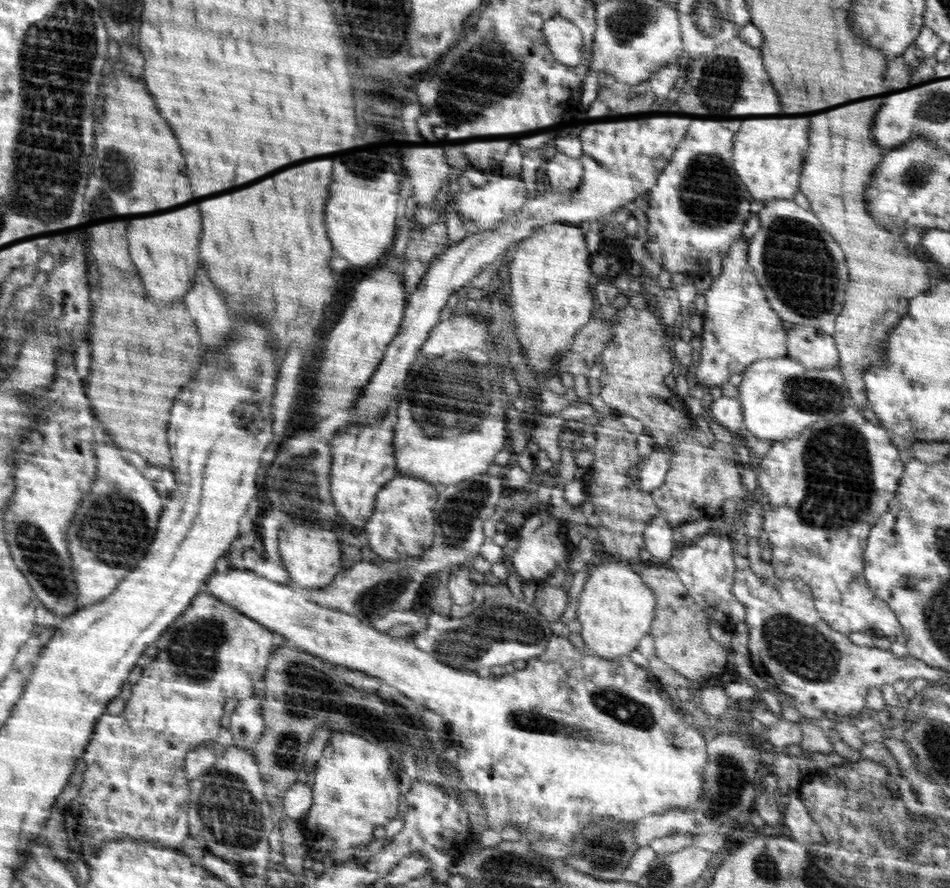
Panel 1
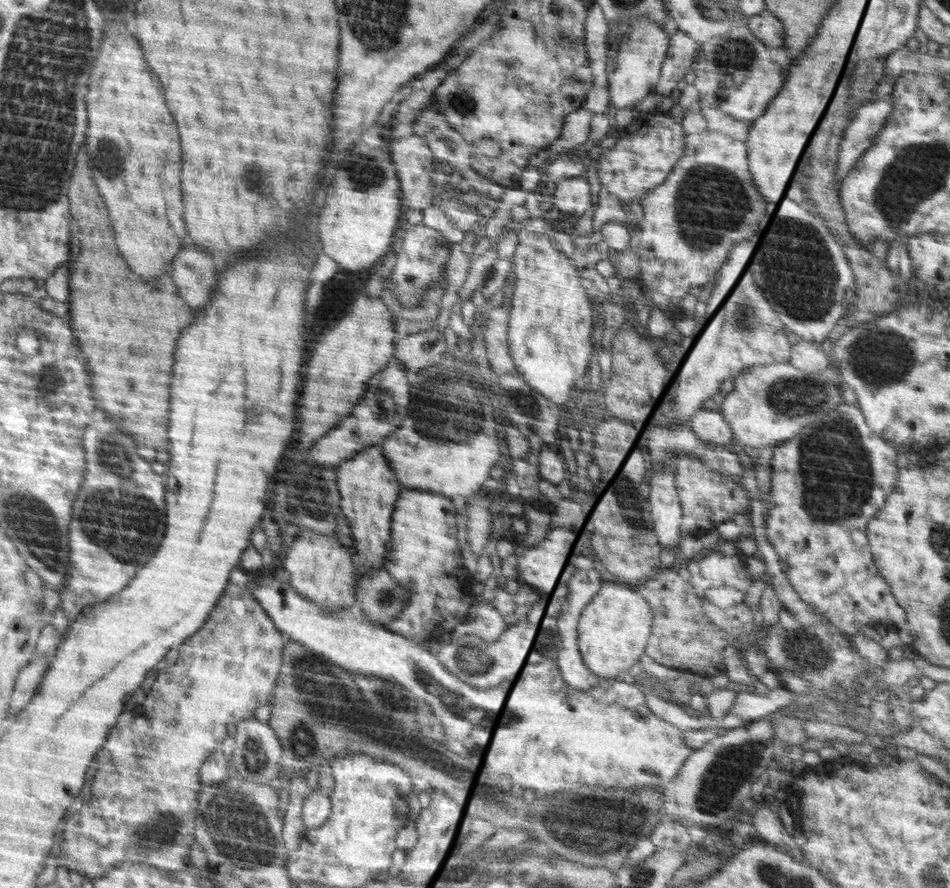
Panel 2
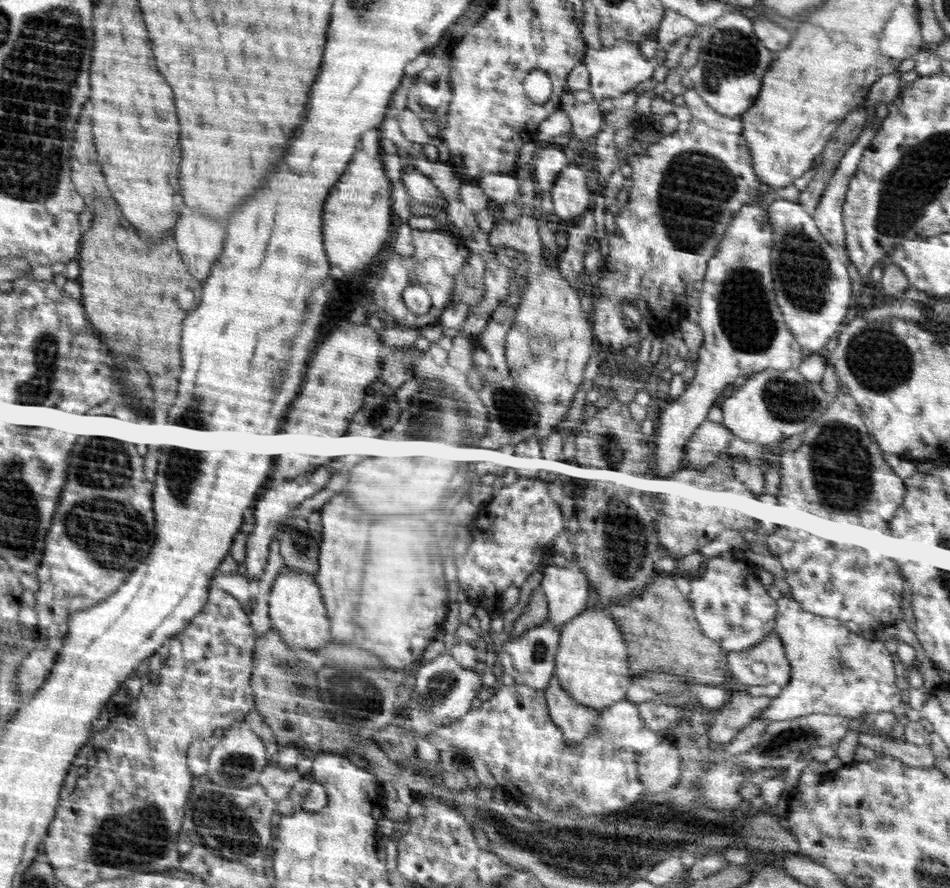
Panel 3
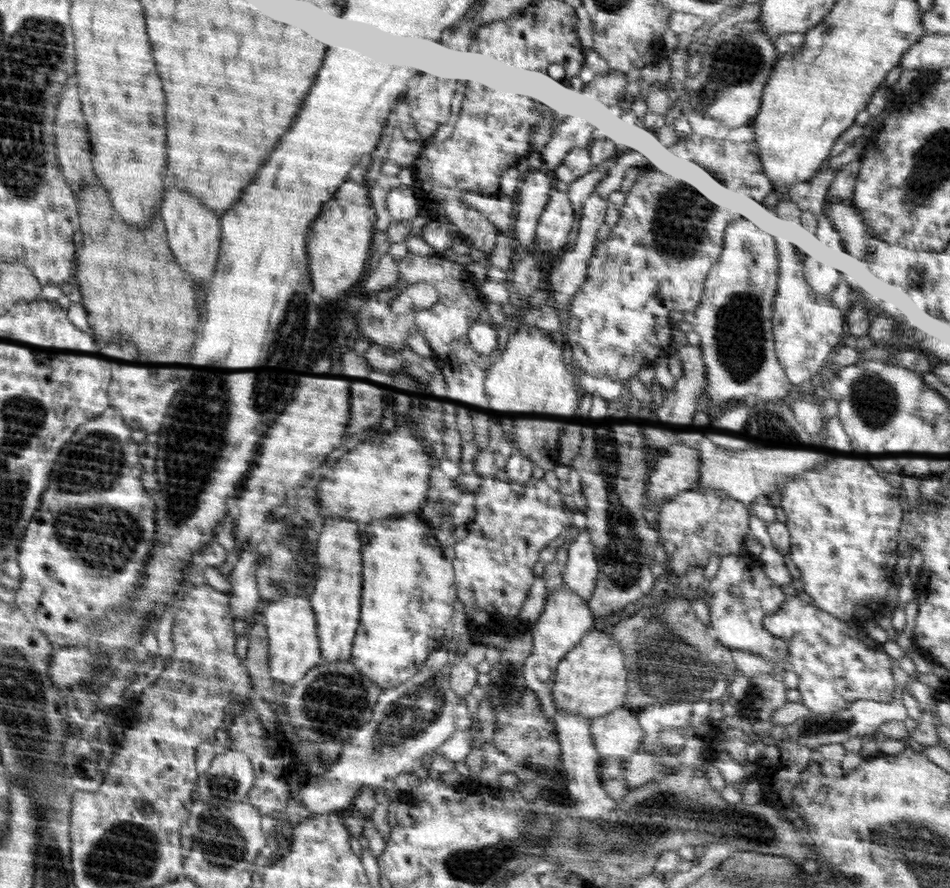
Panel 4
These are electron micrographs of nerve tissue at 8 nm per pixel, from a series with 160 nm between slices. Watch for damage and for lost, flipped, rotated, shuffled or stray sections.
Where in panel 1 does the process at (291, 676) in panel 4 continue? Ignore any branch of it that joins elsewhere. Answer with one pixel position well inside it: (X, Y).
(311, 556)

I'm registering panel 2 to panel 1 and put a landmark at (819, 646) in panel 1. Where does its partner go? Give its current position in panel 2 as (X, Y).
(820, 643)

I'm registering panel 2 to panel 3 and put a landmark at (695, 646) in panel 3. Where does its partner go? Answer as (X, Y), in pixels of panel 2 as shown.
(702, 636)

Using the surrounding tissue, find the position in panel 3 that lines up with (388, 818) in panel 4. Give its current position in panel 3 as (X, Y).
(403, 816)

